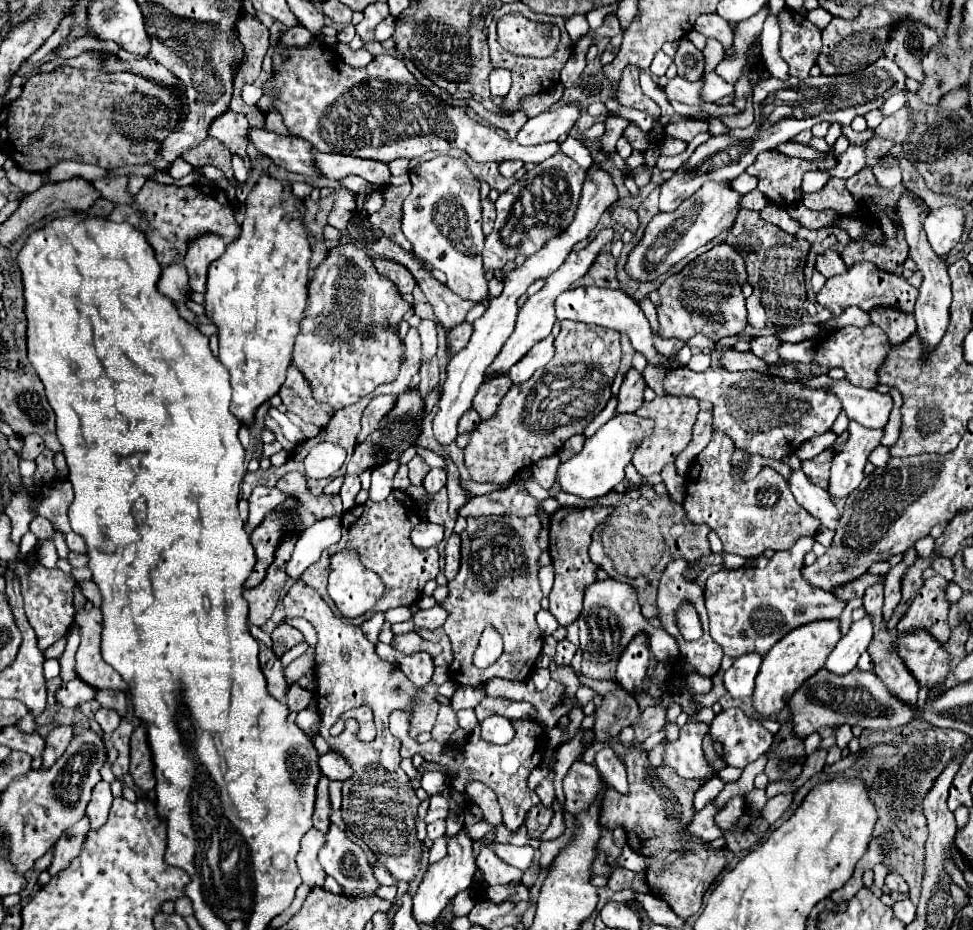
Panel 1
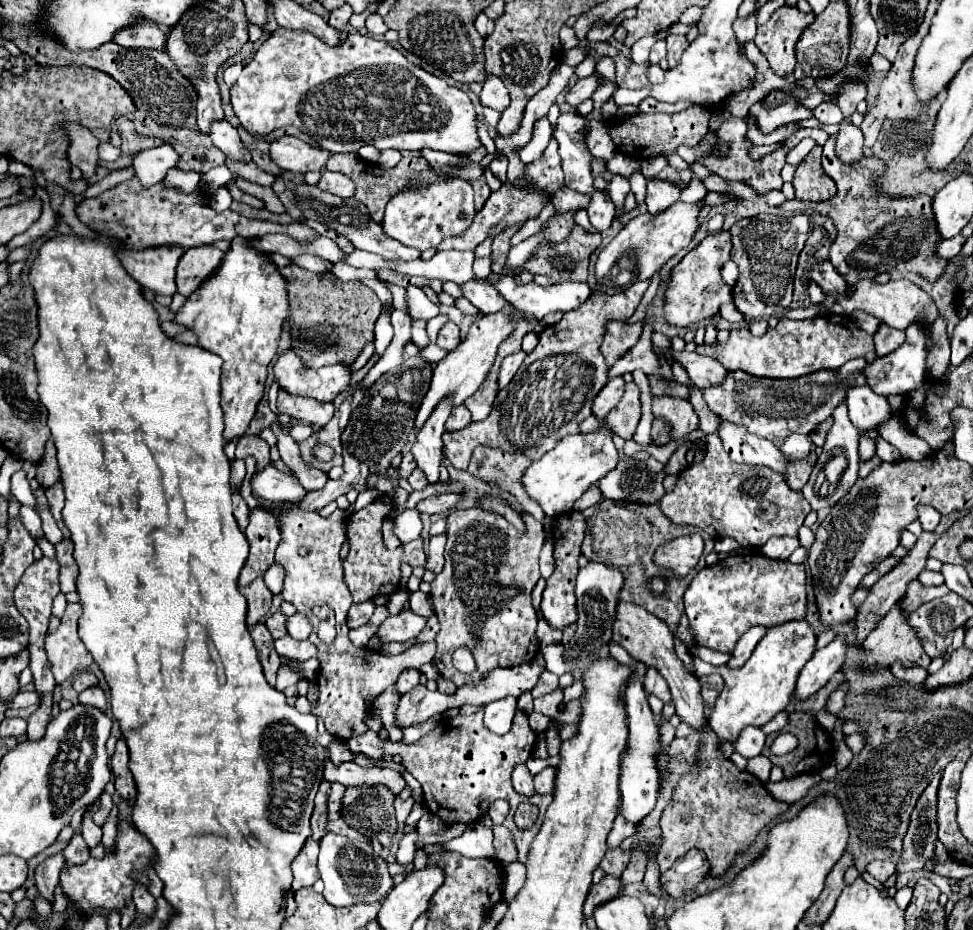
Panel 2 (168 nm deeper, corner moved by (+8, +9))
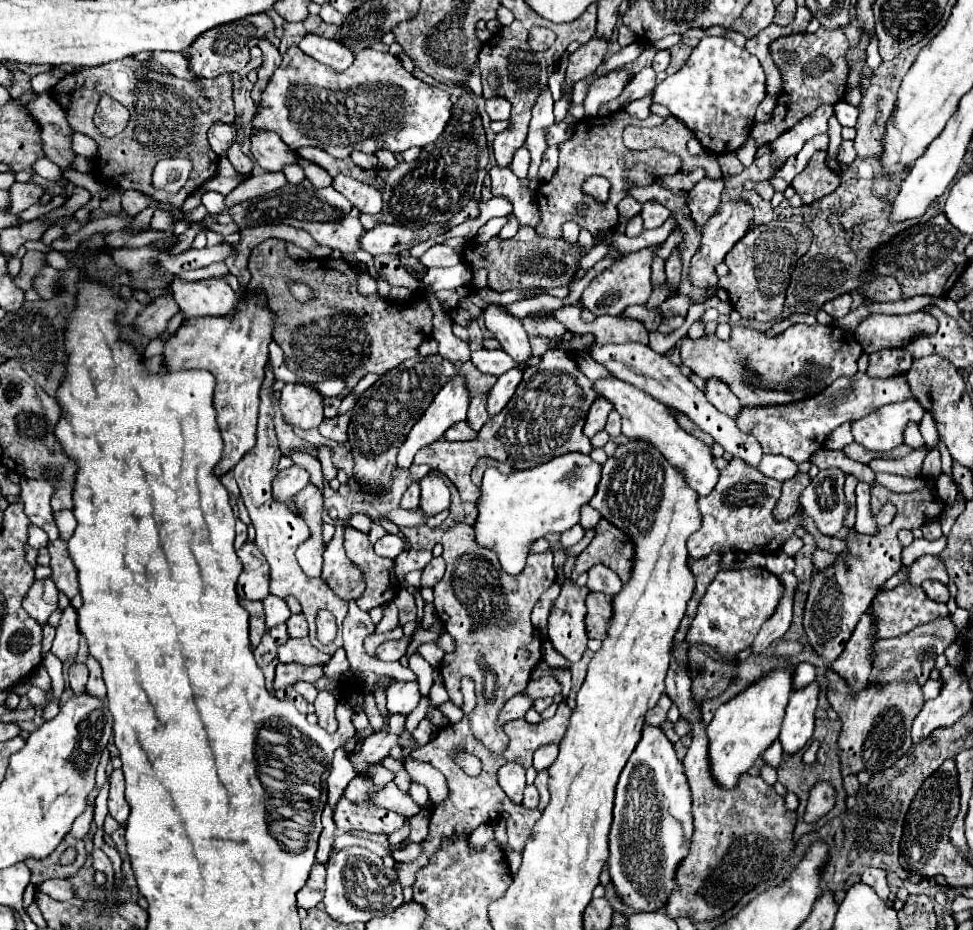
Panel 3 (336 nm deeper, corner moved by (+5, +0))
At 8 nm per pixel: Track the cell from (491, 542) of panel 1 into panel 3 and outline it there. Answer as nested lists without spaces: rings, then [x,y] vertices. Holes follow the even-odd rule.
[[[456,523],[444,533],[442,549],[446,575],[434,587],[434,607],[438,619],[456,641],[456,651],[446,653],[440,665],[444,687],[450,699],[462,705],[460,679],[470,677],[474,681],[476,707],[470,713],[472,733],[492,753],[502,753],[508,747],[508,735],[496,725],[498,713],[510,697],[528,685],[532,669],[542,659],[540,633],[532,627],[530,613],[540,595],[556,581],[552,553],[530,555],[520,575],[506,575],[492,551],[474,543],[474,527],[466,523]]]

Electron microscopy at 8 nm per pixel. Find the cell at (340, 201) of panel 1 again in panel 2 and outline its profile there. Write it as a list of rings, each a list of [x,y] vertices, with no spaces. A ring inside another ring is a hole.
[[[325,172],[317,184],[321,190],[327,190],[327,192],[333,192],[337,196],[343,196],[343,198],[349,198],[353,196],[355,192],[355,184],[351,182],[351,178],[347,178],[345,174],[335,174],[335,172]]]

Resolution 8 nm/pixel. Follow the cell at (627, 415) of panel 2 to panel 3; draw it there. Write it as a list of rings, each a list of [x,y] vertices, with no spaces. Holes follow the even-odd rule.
[[[610,411],[604,431],[608,431],[610,437],[618,437],[618,435],[622,435],[622,433],[620,433],[620,419],[618,419],[618,413],[616,413],[616,411]]]

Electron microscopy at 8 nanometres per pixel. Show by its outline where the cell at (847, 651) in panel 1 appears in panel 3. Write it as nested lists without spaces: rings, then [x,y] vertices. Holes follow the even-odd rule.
[[[810,683],[802,691],[794,691],[786,707],[784,723],[780,729],[782,751],[788,755],[798,753],[812,739],[814,731],[814,709],[818,703],[818,685]]]

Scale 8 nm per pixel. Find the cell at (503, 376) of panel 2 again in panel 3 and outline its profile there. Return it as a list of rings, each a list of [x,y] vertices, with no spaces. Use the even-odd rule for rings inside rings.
[[[510,369],[510,371],[506,371],[504,375],[498,377],[496,385],[488,393],[486,411],[488,411],[490,417],[498,415],[506,407],[506,403],[512,399],[512,395],[516,391],[520,379],[522,379],[522,371],[520,369]]]

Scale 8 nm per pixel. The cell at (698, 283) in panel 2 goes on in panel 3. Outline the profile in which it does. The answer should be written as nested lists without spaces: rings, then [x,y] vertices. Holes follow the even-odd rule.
[[[728,201],[728,203],[720,203],[718,205],[718,209],[714,211],[714,215],[702,227],[700,249],[692,257],[690,279],[692,279],[694,285],[704,287],[704,289],[710,289],[712,285],[716,285],[718,275],[714,271],[714,265],[718,265],[720,261],[724,261],[726,253],[736,245],[736,241],[740,241],[746,235],[746,231],[750,229],[752,219],[754,219],[754,211],[752,211],[752,207],[746,201]]]

